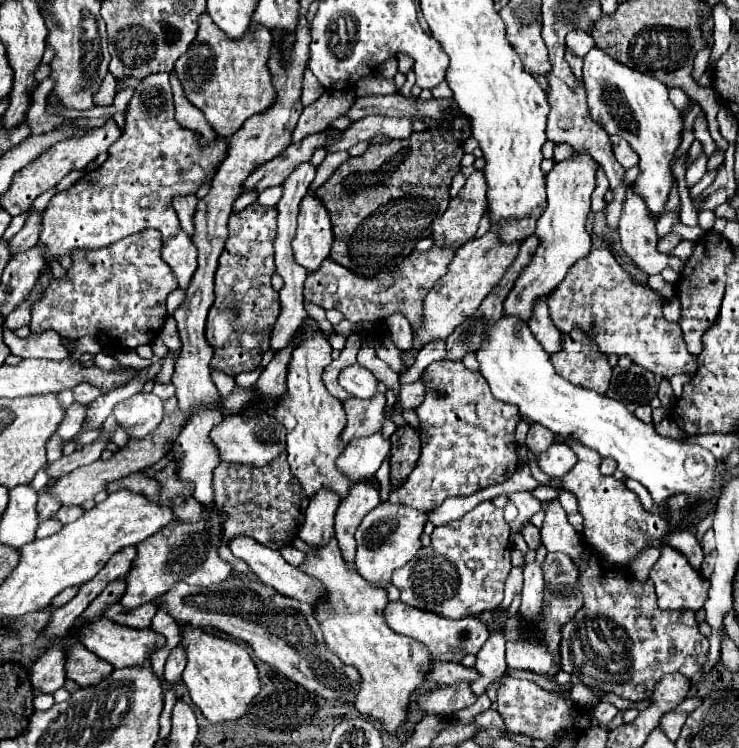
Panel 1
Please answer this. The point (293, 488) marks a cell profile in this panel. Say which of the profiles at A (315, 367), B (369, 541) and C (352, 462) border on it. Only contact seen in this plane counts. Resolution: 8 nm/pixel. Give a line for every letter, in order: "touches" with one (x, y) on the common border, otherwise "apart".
A: touches (295, 477)
B: apart
C: apart

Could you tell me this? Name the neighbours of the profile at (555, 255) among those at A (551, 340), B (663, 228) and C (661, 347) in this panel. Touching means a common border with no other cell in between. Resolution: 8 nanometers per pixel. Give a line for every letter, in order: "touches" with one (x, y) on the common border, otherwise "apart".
A: touches (534, 304)
B: apart
C: touches (569, 270)

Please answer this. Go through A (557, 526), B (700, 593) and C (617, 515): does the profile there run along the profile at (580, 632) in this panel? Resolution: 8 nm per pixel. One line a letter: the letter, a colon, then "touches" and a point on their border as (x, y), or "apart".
A: touches (580, 554)
B: touches (666, 609)
C: touches (606, 556)

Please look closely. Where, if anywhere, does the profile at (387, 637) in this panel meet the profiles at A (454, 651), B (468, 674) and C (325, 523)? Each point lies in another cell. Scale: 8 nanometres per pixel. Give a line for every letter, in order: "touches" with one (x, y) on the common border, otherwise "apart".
A: touches (405, 635)
B: touches (427, 673)
C: touches (324, 544)

